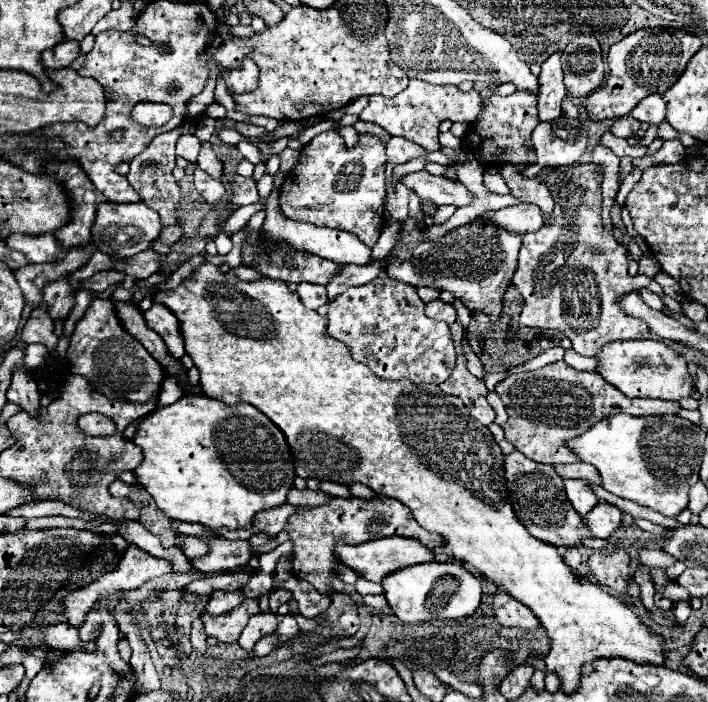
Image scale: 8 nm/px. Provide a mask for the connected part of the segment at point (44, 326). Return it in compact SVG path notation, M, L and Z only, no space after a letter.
M45 302L31 312L31 318L27 320L27 324L25 324L25 328L23 328L23 336L21 336L19 342L27 342L27 344L41 342L41 344L45 344L51 352L55 350L57 336L55 336L55 332L53 332L53 320L51 320L51 316L49 316L49 312L47 312L47 304L45 304Z

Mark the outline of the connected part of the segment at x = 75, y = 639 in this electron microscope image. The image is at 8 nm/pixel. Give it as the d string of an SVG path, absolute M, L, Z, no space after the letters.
M63 622L47 626L41 632L41 638L45 640L45 644L49 648L55 648L55 650L71 650L75 646L79 648L79 644L81 644L77 628L73 628L71 624L63 624Z

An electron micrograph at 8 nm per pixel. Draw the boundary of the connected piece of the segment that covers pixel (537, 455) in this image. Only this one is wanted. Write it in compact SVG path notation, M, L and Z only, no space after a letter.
M555 362L525 374L511 374L495 386L495 392L503 400L509 420L503 426L505 440L523 452L527 458L543 464L567 464L577 462L565 448L565 440L583 434L603 416L625 412L631 416L651 414L677 414L677 402L651 400L651 398L627 398L615 386L605 382L597 372L581 372L565 362Z

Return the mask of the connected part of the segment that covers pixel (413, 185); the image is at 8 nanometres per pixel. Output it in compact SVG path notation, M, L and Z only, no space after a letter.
M411 172L401 176L401 182L415 192L421 200L433 200L433 204L453 204L453 206L465 206L473 200L469 190L453 180L447 180L443 176L431 176L429 172Z

